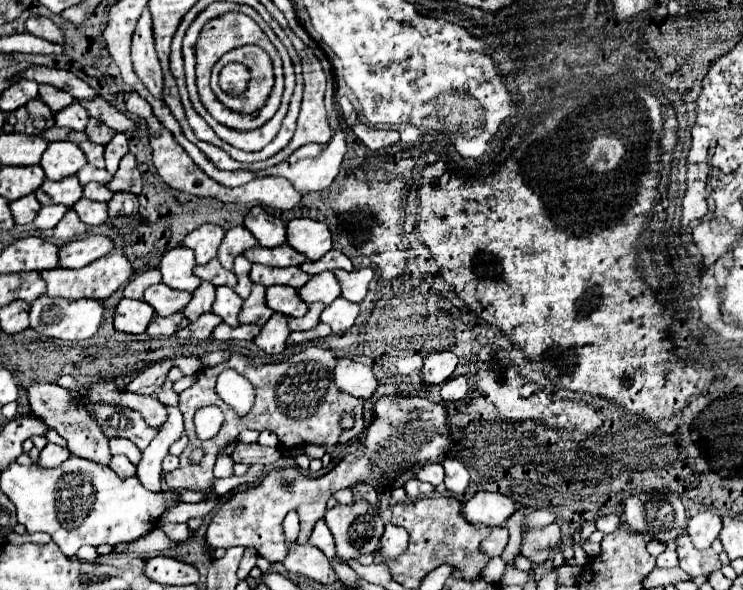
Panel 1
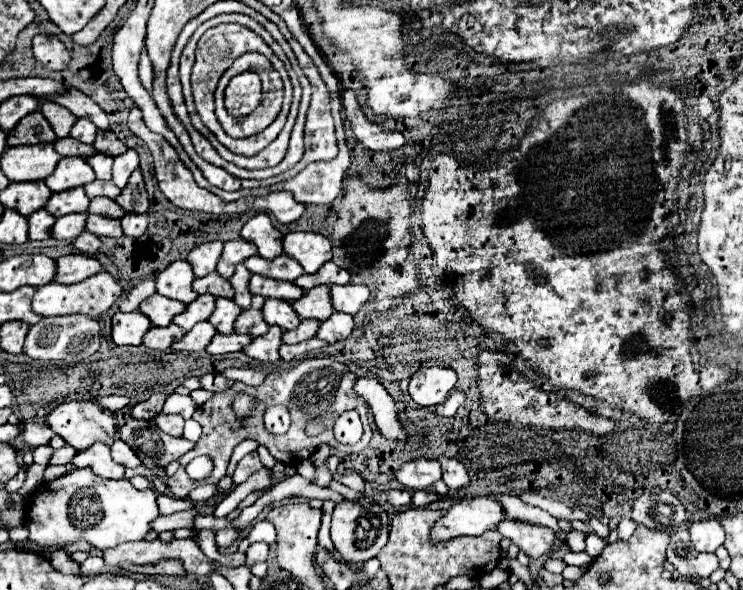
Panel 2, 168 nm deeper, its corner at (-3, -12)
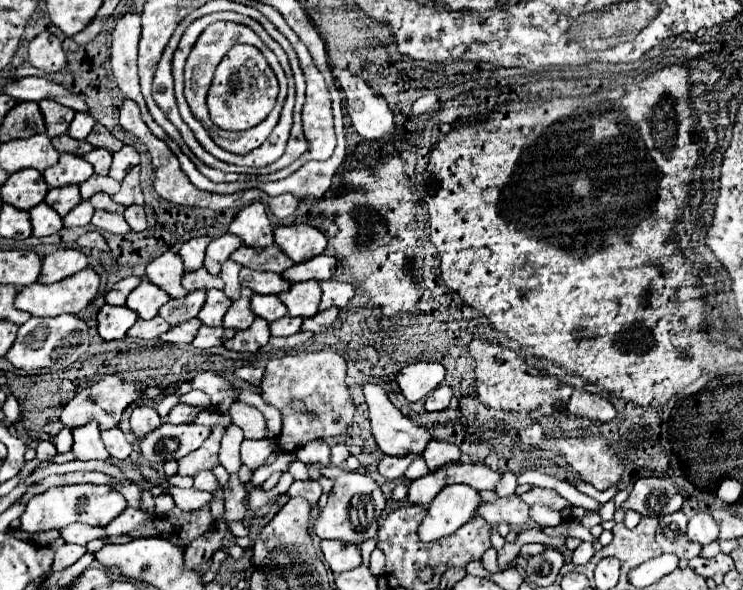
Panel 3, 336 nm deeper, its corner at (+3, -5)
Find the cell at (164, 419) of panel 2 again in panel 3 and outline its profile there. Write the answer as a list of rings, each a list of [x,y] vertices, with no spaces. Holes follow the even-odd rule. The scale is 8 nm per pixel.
[[[179,403],[179,405],[175,405],[175,407],[171,409],[171,413],[165,417],[165,421],[167,421],[167,423],[173,423],[173,425],[181,425],[181,423],[193,423],[193,419],[197,417],[197,413],[199,413],[199,411],[197,411],[195,407]]]

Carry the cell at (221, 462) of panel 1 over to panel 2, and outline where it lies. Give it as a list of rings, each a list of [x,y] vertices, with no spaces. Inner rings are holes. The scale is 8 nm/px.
[[[201,484],[201,486],[193,488],[187,498],[189,498],[191,502],[195,502],[195,504],[201,504],[201,502],[207,502],[209,498],[213,498],[213,496],[215,496],[215,486],[211,486],[211,484]]]

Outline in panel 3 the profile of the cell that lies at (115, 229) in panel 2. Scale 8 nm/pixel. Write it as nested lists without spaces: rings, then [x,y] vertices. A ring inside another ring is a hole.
[[[95,211],[91,225],[101,231],[109,231],[109,233],[129,233],[131,231],[123,215],[113,215],[107,211]]]

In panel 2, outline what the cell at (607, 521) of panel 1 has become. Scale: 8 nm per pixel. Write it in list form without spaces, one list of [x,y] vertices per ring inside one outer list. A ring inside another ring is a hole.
[[[625,516],[625,518],[621,520],[621,524],[617,526],[617,530],[619,530],[619,538],[621,538],[621,540],[627,540],[627,538],[635,532],[635,528],[637,528],[637,524],[635,524],[629,516]]]

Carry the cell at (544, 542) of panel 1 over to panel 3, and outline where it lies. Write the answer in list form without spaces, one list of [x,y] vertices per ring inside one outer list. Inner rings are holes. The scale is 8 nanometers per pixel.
[[[517,495],[501,497],[495,503],[481,503],[481,509],[477,513],[491,525],[505,523],[505,525],[513,525],[513,527],[523,527],[531,521],[529,505],[515,497]]]

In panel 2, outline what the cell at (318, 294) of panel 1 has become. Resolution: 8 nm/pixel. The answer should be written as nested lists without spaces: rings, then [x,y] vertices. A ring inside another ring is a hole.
[[[315,286],[311,290],[305,290],[305,294],[291,306],[301,318],[315,318],[319,322],[327,320],[333,314],[329,286]]]

